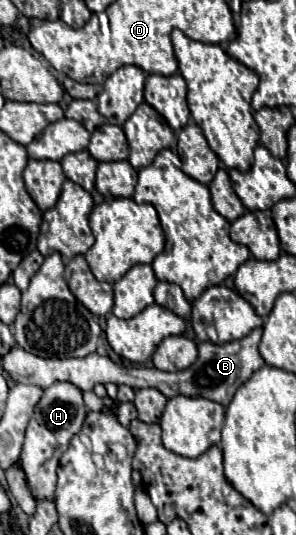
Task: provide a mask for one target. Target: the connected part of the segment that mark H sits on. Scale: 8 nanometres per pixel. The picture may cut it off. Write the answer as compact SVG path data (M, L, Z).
M54 383L44 389L44 397L36 405L36 411L26 429L26 441L20 455L20 465L26 473L28 487L36 499L52 499L56 487L56 465L60 455L66 451L68 441L82 427L86 407L82 401L82 391L72 387L72 383Z

